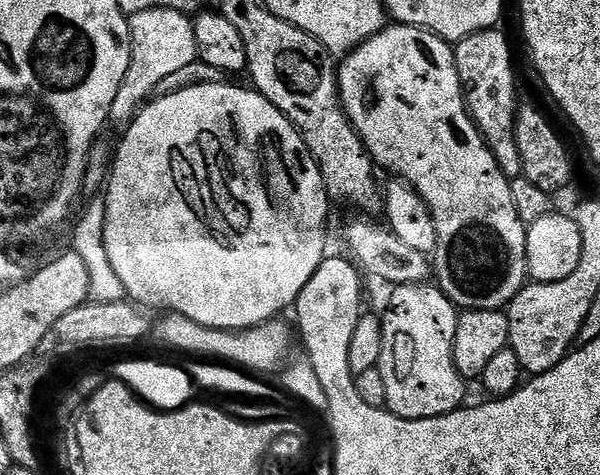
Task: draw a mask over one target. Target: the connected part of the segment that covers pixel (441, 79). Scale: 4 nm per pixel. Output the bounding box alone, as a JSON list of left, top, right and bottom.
[337,23,529,311]

